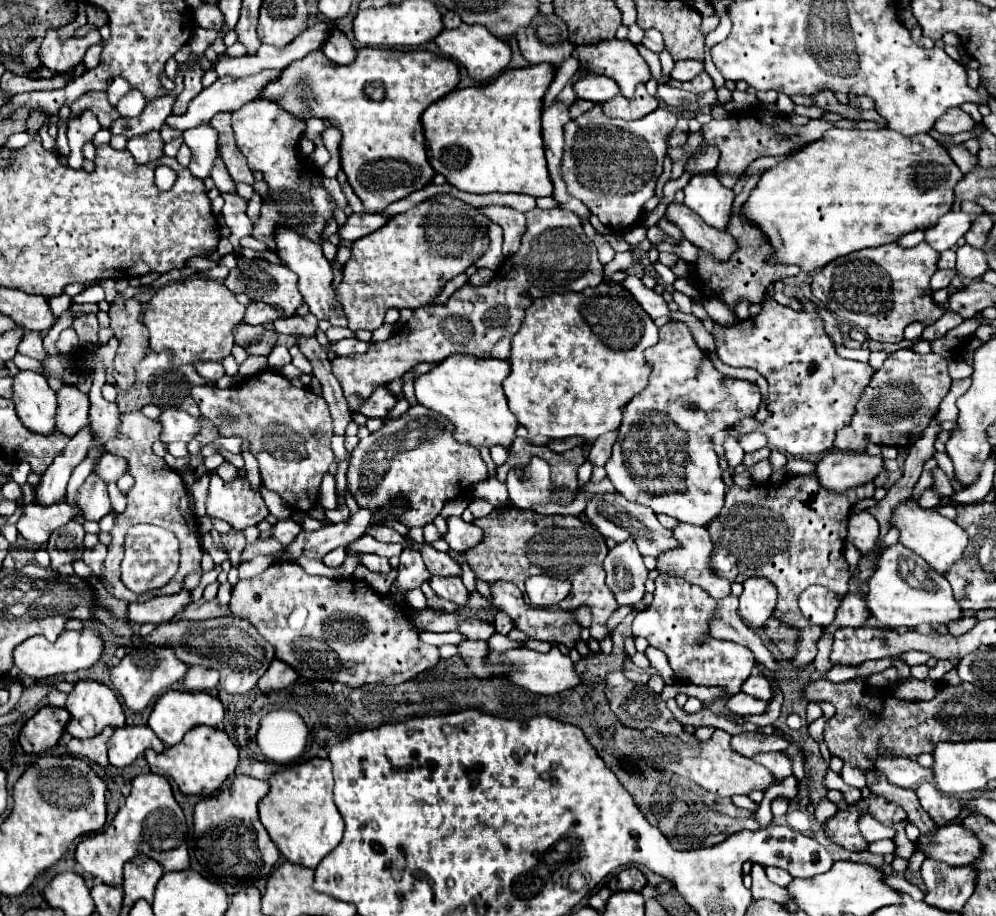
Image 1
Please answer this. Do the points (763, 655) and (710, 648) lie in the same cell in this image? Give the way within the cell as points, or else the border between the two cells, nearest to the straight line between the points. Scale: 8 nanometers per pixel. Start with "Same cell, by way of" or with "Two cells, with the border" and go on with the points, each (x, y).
Two cells, with the border (717, 599), (716, 617), (710, 622), (709, 633), (714, 638), (731, 640), (747, 646), (754, 653), (757, 664)

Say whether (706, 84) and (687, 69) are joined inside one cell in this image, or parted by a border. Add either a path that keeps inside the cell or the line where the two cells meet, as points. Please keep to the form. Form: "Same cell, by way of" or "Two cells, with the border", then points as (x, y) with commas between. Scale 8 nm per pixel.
Two cells, with the border (671, 77), (674, 80), (689, 81), (689, 79), (696, 78), (698, 74), (701, 74), (701, 71), (704, 71)

